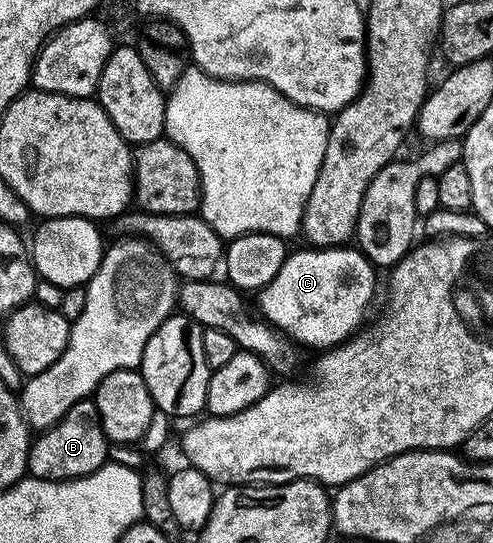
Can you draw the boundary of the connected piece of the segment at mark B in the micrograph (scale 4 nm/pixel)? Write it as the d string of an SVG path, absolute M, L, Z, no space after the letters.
M84 400L73 404L73 408L65 412L65 416L61 416L48 430L42 431L32 441L27 452L27 474L32 478L54 482L68 482L74 478L89 476L97 472L97 468L107 465L109 461L107 449L109 443L101 428L95 403Z

